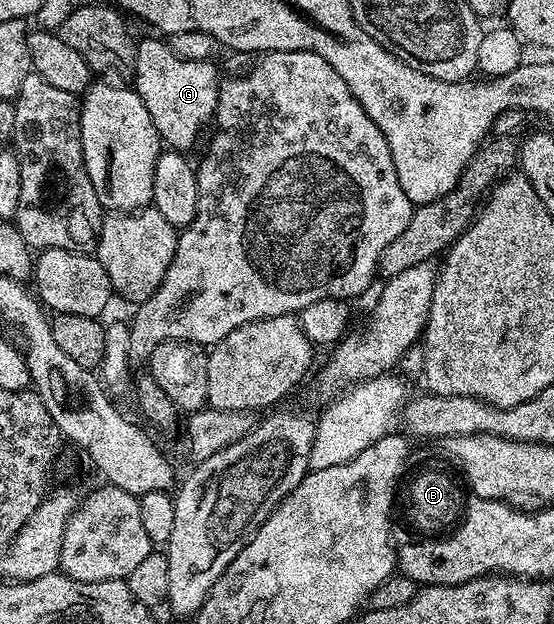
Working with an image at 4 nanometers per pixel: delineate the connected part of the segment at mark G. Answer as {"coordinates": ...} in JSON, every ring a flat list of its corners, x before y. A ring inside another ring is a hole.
{"coordinates":[[164,38,145,39,137,43,137,56,133,66,135,90,137,95,147,105,147,113,151,113,151,121,155,121,155,129,159,133,162,144,166,148,182,153,188,152,188,147,193,147,197,143,197,138,201,135,201,130,205,127,205,122,214,118,217,109,217,67,213,61,187,61,179,57,169,47]]}

